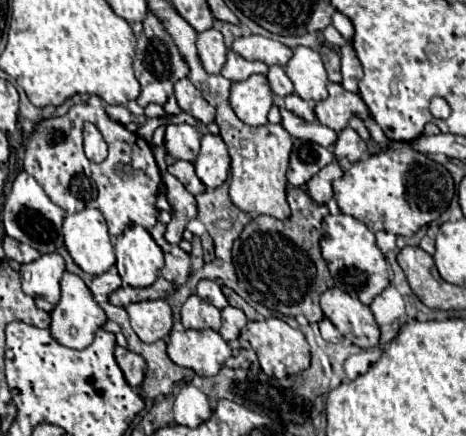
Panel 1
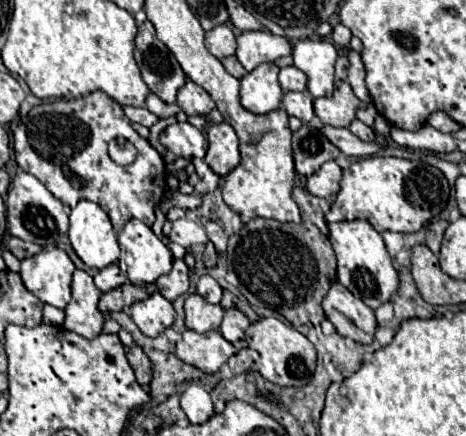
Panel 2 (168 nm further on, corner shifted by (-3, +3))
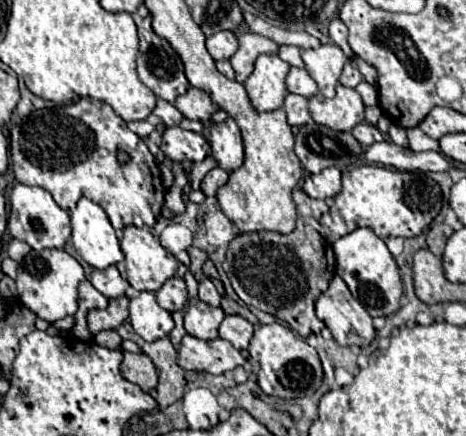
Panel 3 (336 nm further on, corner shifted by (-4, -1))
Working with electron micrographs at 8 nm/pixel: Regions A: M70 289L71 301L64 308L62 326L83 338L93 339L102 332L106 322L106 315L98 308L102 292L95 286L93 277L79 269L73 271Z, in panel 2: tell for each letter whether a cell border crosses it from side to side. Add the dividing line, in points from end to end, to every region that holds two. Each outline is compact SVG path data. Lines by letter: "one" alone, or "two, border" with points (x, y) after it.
A: one

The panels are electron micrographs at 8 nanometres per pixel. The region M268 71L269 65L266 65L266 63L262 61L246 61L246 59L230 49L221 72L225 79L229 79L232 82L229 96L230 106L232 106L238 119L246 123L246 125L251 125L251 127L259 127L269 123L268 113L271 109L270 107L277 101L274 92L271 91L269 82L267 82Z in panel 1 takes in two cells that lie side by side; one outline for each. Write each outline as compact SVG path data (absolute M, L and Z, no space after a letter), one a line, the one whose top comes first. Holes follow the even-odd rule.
M229 50L226 63L222 69L222 76L231 82L244 81L254 74L267 74L269 65L262 61L246 61L240 55Z
M254 74L244 81L232 82L229 102L240 121L259 127L268 122L268 113L277 99L271 91L267 74Z

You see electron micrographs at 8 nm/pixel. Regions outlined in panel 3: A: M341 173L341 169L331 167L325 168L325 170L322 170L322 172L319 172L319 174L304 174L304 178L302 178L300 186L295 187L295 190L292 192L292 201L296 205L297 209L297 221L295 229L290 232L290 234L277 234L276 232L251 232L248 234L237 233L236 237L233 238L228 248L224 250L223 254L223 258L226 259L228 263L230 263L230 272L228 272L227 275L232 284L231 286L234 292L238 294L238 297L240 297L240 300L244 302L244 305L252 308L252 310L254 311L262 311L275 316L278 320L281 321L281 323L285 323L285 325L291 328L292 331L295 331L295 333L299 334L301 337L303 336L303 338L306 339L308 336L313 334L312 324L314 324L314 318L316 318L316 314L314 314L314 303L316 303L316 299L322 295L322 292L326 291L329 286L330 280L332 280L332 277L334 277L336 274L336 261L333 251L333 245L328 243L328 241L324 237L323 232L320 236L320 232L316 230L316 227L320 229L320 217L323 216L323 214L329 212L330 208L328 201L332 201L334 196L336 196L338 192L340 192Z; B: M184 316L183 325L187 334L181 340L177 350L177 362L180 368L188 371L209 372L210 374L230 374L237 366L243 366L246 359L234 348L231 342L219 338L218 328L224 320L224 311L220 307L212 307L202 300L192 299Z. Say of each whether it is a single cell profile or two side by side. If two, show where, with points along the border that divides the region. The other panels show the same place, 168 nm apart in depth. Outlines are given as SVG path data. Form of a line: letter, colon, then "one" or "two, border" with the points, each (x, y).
A: two, border (300, 186), (311, 197), (327, 201)
B: two, border (187, 334), (189, 333), (202, 339), (218, 337)

